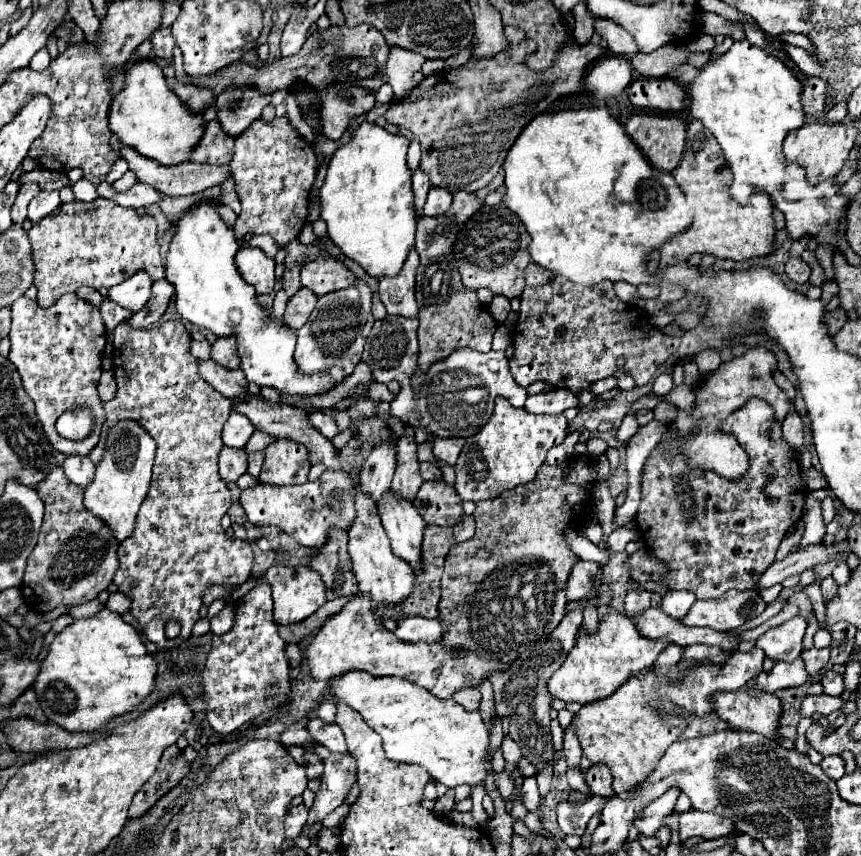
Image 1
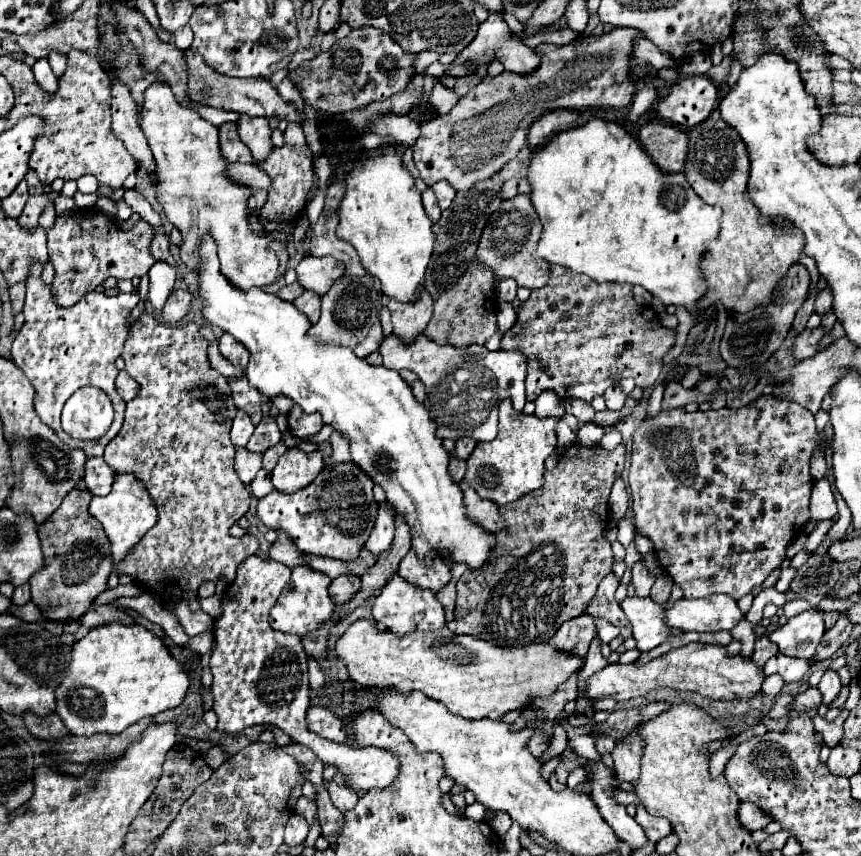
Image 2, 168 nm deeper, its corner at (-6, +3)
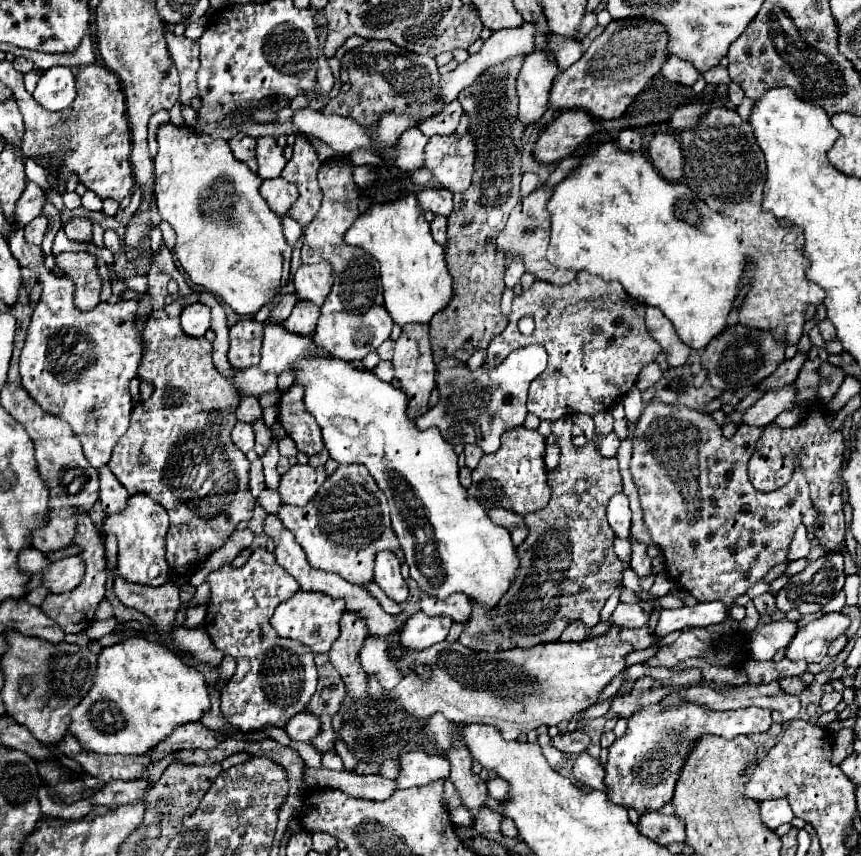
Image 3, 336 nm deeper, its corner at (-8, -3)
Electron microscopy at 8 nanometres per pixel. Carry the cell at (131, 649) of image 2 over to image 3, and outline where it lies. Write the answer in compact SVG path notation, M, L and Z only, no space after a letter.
M127 638L121 644L103 648L99 654L97 674L89 694L71 710L71 734L83 744L83 748L97 754L135 754L143 756L157 748L177 726L199 722L211 708L207 680L201 672L181 662L181 658L159 642L145 638Z

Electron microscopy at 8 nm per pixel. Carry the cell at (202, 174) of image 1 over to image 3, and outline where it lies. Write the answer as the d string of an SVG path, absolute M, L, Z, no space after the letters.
M273 178L273 180L263 180L261 196L267 200L269 208L277 216L287 216L291 206L299 198L299 190L293 182L287 182L285 178Z

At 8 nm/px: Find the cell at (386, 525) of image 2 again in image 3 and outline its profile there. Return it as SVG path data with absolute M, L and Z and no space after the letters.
M379 552L375 558L375 582L395 602L405 602L409 588L399 572L399 560L393 552Z

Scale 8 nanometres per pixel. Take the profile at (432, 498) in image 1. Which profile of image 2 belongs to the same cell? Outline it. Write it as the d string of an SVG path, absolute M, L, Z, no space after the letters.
M463 480L459 482L459 488L463 490L465 496L465 512L469 512L469 518L473 518L473 522L481 524L481 528L485 528L487 532L499 532L505 528L505 520L499 516L497 504L479 498L477 492Z

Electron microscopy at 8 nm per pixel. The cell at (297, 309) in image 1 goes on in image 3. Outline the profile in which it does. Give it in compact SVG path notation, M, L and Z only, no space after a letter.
M299 300L287 318L287 330L295 330L295 334L313 334L319 318L319 306L307 300Z

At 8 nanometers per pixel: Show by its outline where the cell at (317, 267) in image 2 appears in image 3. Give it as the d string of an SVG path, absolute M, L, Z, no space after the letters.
M317 262L317 264L303 264L295 276L293 284L297 290L299 300L309 300L317 306L323 306L327 294L331 292L333 286L333 268L329 262Z

